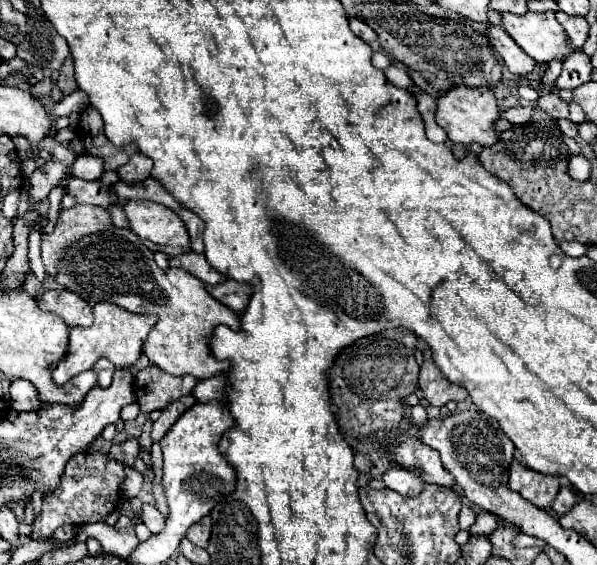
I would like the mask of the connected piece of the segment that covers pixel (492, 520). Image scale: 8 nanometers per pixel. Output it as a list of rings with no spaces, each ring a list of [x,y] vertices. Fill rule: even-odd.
[[[480,512],[474,526],[470,528],[470,534],[482,534],[482,536],[490,536],[490,532],[494,532],[494,528],[498,526],[498,518],[494,514],[488,512]]]

